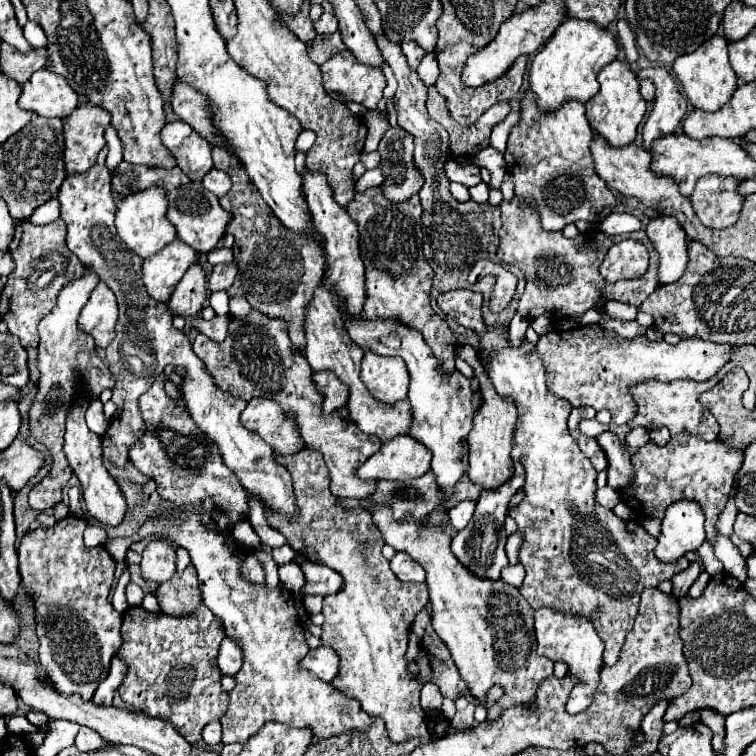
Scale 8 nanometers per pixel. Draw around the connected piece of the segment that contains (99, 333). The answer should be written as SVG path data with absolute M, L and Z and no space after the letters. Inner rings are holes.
M99 282L79 316L79 326L95 338L97 346L107 348L107 344L115 338L115 322L117 322L115 294L107 284Z

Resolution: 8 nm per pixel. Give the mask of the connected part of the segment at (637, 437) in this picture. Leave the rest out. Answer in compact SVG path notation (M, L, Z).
M633 428L627 436L625 436L625 446L629 448L641 448L649 442L649 432L645 428Z

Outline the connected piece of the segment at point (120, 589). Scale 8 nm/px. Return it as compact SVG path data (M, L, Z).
M126 566L123 570L122 575L120 576L120 579L116 585L116 587L113 590L112 595L112 605L118 612L125 612L129 609L129 605L127 604L126 600L126 586L130 582L130 572L128 567Z

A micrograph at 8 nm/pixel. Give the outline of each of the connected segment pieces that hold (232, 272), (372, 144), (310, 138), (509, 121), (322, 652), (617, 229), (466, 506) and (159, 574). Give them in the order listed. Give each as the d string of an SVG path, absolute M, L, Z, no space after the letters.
M235 260L233 262L225 262L225 264L217 264L213 270L211 270L211 276L209 276L209 290L211 292L217 292L217 290L229 290L233 280L237 276L237 266L235 266Z
M369 110L365 114L365 124L369 128L369 136L367 136L367 142L365 142L365 150L367 152L373 152L373 150L377 150L379 138L383 136L381 134L381 128L389 128L389 122L383 120L383 116L379 114L379 110Z
M303 130L296 140L295 154L308 151L313 146L315 140L316 134L313 131Z
M511 112L499 126L493 128L493 134L491 134L491 146L495 150L499 150L501 154L505 152L505 144L507 144L507 136L511 132L511 128L517 124L519 120L519 112Z
M319 646L303 658L303 668L317 674L321 680L331 682L331 678L335 678L335 674L339 672L339 656L331 648Z
M621 212L621 214L611 214L607 216L603 222L601 222L601 232L613 236L613 234L629 234L629 232L635 232L639 228L643 228L641 220L633 214L627 214L627 212Z
M459 502L455 508L449 510L449 522L451 522L451 528L457 532L457 530L463 530L471 516L473 516L473 510L475 510L475 504L473 502Z
M153 540L143 550L141 576L153 582L167 582L175 574L175 548L163 540Z

